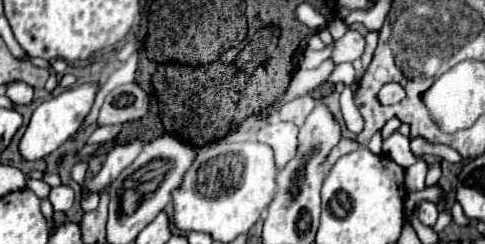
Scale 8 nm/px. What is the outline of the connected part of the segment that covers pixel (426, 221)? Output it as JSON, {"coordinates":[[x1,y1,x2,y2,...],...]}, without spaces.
{"coordinates":[[421,201,421,207,419,207,419,219,423,225,427,227,433,227,435,221,437,221,437,205,435,203,429,203,429,201]]}

